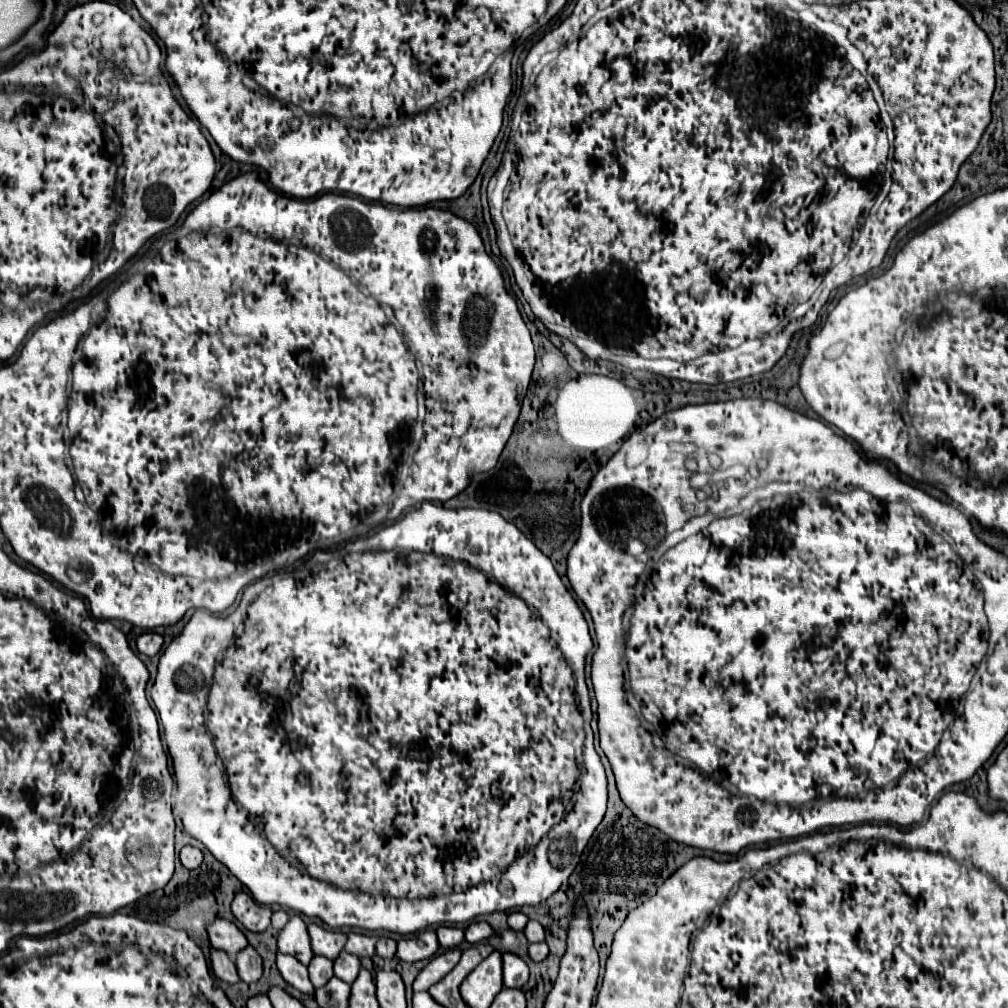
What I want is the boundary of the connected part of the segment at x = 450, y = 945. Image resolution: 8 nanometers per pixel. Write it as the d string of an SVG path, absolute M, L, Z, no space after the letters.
M441 925L437 927L437 939L439 939L439 945L445 947L445 949L455 949L457 945L463 943L463 929L459 927L447 927L447 925Z

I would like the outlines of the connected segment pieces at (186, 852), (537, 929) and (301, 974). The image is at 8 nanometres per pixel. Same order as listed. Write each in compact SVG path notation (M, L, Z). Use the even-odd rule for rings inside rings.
M183 847L181 853L179 853L179 859L181 859L181 865L185 869L197 869L203 861L203 853L197 849L197 847Z
M529 921L525 927L525 937L529 939L529 943L539 943L545 939L545 929L539 921Z
M277 953L277 967L279 967L279 973L281 977L295 989L299 989L301 993L305 995L311 995L315 993L311 981L309 981L309 975L307 975L307 967L303 963L299 963L297 959L293 959L291 955L281 955Z

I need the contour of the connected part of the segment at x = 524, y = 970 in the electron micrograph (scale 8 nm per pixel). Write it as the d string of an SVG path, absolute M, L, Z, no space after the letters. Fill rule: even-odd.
M503 953L503 985L513 989L523 989L529 979L527 963L515 953Z

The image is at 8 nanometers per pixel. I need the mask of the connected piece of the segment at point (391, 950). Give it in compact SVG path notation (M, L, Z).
M381 937L377 941L377 955L383 957L383 959L393 959L395 957L395 951L397 951L397 943L389 937Z

